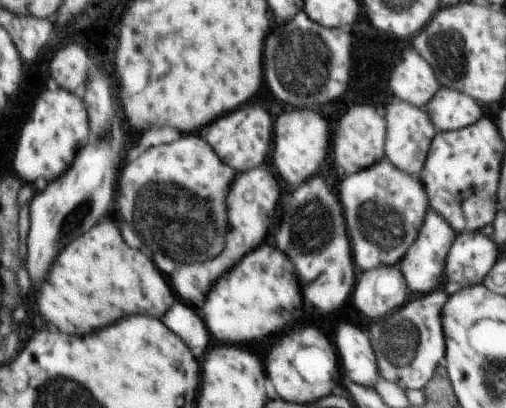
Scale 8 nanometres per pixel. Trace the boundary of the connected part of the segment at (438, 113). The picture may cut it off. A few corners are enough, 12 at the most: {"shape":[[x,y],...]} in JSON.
{"shape":[[440,87],[424,108],[437,131],[486,116],[472,96]]}

